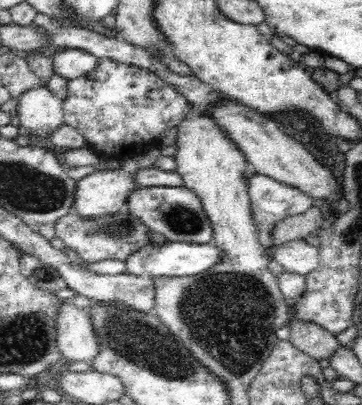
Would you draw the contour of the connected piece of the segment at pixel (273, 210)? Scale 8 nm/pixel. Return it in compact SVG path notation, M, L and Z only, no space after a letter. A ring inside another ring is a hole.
M256 174L247 182L247 194L250 198L253 223L257 227L257 239L261 242L263 251L268 253L271 253L274 248L272 231L276 224L282 222L287 216L301 214L313 206L312 198L308 194L262 174Z

